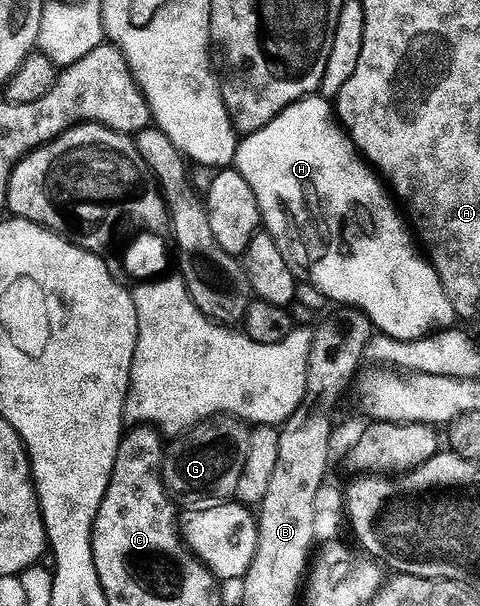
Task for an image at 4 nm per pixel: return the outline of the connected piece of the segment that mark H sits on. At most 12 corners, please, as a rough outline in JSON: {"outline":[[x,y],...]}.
{"outline":[[318,94],[234,164],[299,281],[379,333],[454,307]]}

